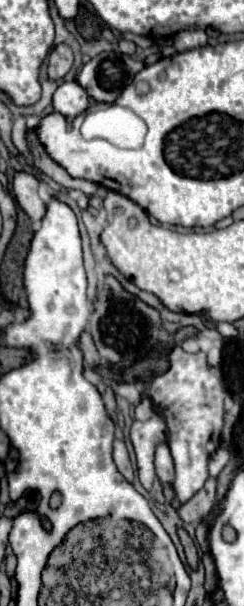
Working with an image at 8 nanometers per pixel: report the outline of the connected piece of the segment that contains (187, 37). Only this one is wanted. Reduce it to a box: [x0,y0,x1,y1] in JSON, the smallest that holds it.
[173,30,207,52]

